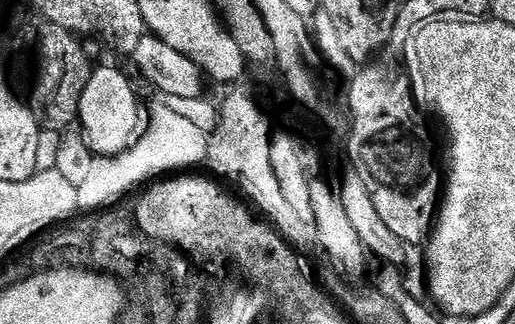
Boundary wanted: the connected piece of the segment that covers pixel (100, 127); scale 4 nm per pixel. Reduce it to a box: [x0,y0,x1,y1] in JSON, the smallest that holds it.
[78,66,147,157]

